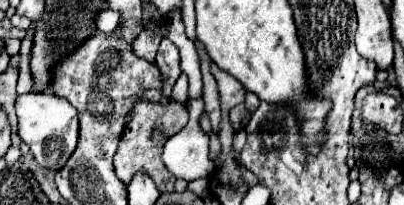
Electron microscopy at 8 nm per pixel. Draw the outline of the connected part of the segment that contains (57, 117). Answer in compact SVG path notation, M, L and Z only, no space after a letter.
M28 92L16 98L16 114L18 134L32 150L36 162L46 170L62 170L78 144L78 112L74 110L74 106L70 106L70 102L56 94Z

